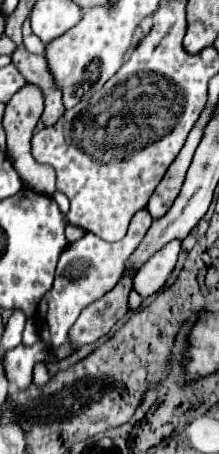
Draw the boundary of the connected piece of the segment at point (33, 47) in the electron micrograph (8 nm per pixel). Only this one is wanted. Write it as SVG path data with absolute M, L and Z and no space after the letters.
M30 18L25 19L23 23L23 43L27 47L27 51L31 53L45 53L45 45L41 43L41 39L37 39L37 35L33 35L31 31Z

